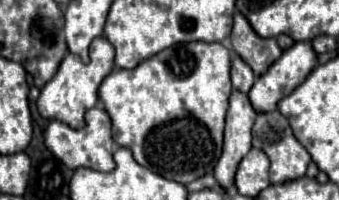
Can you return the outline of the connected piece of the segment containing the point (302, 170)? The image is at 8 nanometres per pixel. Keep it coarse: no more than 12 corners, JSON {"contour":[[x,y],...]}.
{"contour":[[280,112],[258,114],[252,146],[270,158],[270,182],[306,174],[310,154]]}

